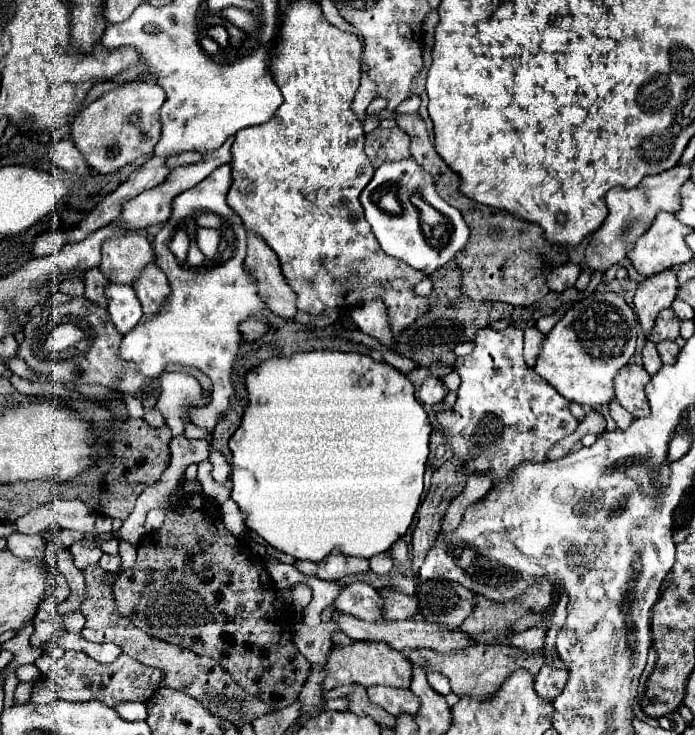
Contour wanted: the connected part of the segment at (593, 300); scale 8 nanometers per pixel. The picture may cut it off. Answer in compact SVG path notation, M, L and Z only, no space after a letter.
M600 292L576 302L566 316L546 334L536 358L536 374L556 388L570 402L596 408L614 400L612 380L634 354L636 314L616 292Z

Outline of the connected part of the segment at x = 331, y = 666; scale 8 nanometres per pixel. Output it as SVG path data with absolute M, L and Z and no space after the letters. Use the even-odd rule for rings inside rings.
M352 642L346 646L340 644L332 644L326 664L324 664L324 680L322 680L322 688L324 690L332 690L344 684L362 684L362 686L376 686L376 684L384 684L384 686L402 686L408 688L410 686L410 660L398 652L392 650L388 644L384 642Z

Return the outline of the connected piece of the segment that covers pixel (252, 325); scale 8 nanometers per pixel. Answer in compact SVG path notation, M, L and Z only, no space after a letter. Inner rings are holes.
M254 318L240 324L240 332L244 334L244 338L246 338L248 342L258 342L258 340L266 334L266 330L268 330L268 326L258 324L258 320L254 320Z

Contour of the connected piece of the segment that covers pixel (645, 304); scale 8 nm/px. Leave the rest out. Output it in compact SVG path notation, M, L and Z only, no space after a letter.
M672 268L646 278L638 286L638 290L634 294L634 310L636 310L638 320L646 334L652 328L658 312L672 306L672 302L676 298L676 290L678 290L678 280L676 280L676 272Z

